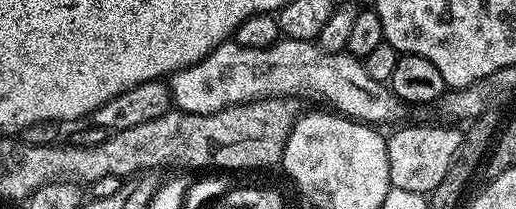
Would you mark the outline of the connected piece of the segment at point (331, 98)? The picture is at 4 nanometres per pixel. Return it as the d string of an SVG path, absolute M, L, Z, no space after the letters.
M282 38L282 39L278 40L276 44L271 45L269 48L241 48L241 47L238 46L238 44L236 42L226 42L224 44L220 44L220 46L217 47L217 49L215 49L214 52L212 52L211 54L207 54L207 58L203 58L197 64L192 64L191 67L185 68L181 72L174 72L172 77L171 77L171 87L172 87L172 90L173 90L173 102L174 102L174 105L176 105L176 107L178 109L180 109L180 111L182 111L182 112L190 112L191 114L211 114L212 112L218 112L219 110L223 110L224 108L230 108L230 106L233 105L233 104L246 104L247 102L251 102L252 100L260 100L262 98L268 98L268 97L271 97L271 96L288 97L289 95L297 94L297 93L293 93L293 92L303 92L307 96L323 96L330 103L328 105L332 109L335 109L338 113L340 113L340 115L347 116L351 120L362 121L362 122L364 122L364 123L366 123L366 124L368 124L370 126L381 126L381 123L383 123L384 120L388 118L388 116L389 116L389 100L391 101L390 89L388 87L386 87L386 85L380 84L379 82L375 82L375 78L371 78L371 74L367 74L367 70L365 69L364 63L362 63L362 61L360 59L358 59L358 57L351 56L346 51L339 52L339 53L325 53L323 51L323 49L320 48L319 44L314 42L314 41L312 41L312 40L291 40L291 39L288 39L288 38Z

